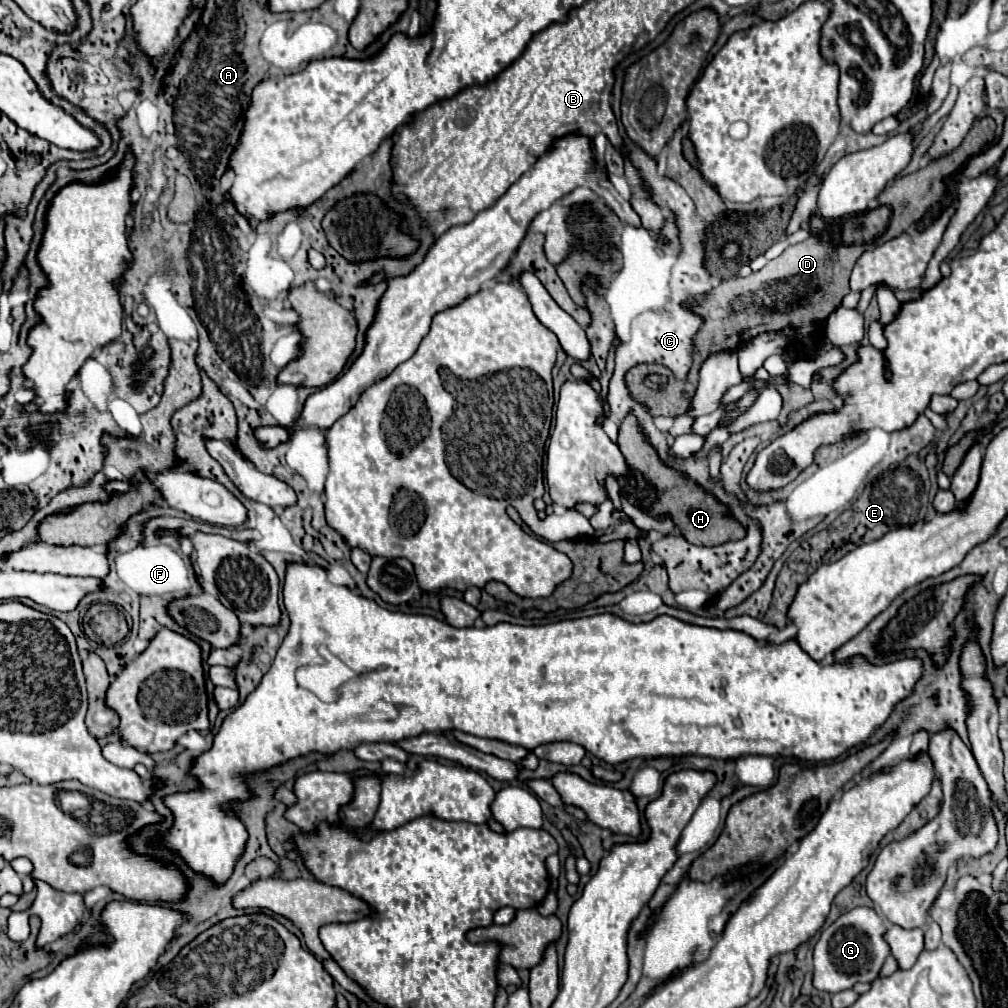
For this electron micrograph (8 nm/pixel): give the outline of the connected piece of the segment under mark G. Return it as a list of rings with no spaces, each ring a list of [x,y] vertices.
[[[854,908],[844,912],[834,924],[822,930],[820,940],[814,946],[814,988],[822,992],[842,992],[852,988],[856,982],[872,982],[890,954],[882,934],[886,932],[882,920],[874,908]]]

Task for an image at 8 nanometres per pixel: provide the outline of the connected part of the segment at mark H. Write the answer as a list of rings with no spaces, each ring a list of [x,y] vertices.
[[[634,416],[624,418],[624,422],[620,426],[620,434],[618,434],[618,448],[622,450],[622,456],[626,458],[626,464],[630,466],[630,474],[640,472],[646,478],[646,482],[654,482],[654,488],[658,490],[658,502],[654,502],[654,506],[650,506],[650,510],[642,510],[644,514],[652,516],[654,520],[672,518],[676,534],[682,534],[690,544],[718,546],[728,540],[738,540],[744,536],[744,528],[740,524],[736,524],[732,518],[724,516],[722,504],[718,504],[710,494],[700,490],[696,484],[692,484],[690,480],[680,476],[678,472],[666,468],[658,460],[654,448],[640,434]]]

